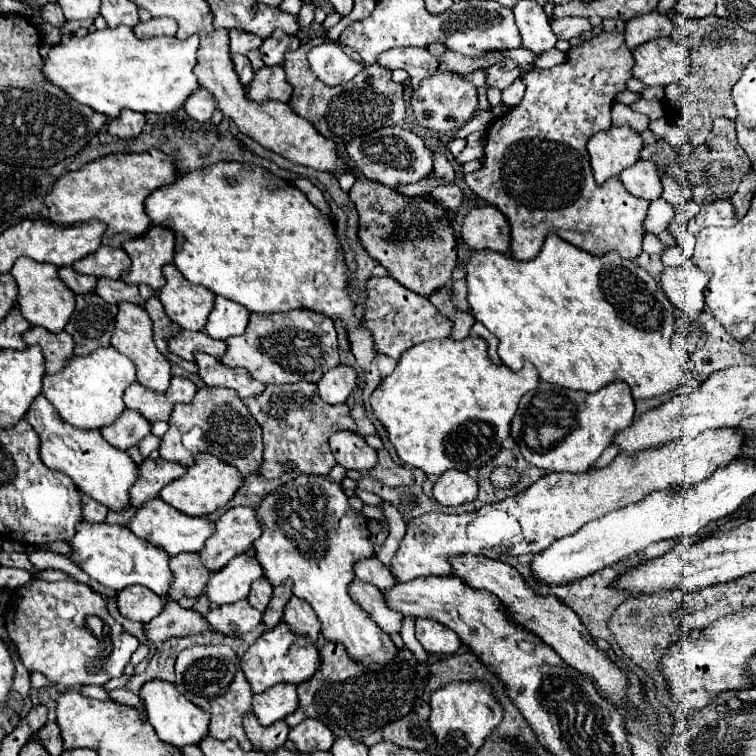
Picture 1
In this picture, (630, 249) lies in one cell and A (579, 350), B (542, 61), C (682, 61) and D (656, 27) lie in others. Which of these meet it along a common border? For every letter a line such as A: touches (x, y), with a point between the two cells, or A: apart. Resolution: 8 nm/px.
A: touches (572, 245)
B: touches (552, 66)
C: touches (633, 63)
D: touches (625, 43)

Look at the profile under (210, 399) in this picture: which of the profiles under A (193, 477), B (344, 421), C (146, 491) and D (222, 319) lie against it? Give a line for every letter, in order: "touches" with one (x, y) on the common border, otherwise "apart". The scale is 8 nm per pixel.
A: touches (218, 459)
B: touches (261, 433)
C: touches (173, 461)
D: apart

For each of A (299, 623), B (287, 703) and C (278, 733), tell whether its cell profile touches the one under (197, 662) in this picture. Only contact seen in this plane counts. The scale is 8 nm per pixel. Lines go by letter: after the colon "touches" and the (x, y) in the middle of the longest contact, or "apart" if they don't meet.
A: apart
B: touches (251, 701)
C: touches (245, 731)

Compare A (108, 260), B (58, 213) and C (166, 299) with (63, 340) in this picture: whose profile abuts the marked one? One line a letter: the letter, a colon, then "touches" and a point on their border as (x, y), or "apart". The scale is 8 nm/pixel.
A: apart
B: apart
C: apart

